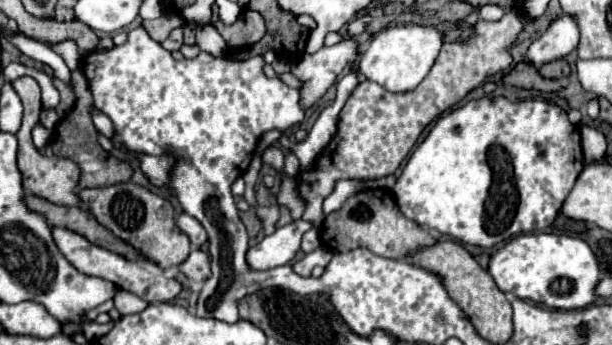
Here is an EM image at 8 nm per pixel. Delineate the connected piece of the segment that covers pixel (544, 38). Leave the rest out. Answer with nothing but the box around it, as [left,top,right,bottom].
[525,17,577,69]

